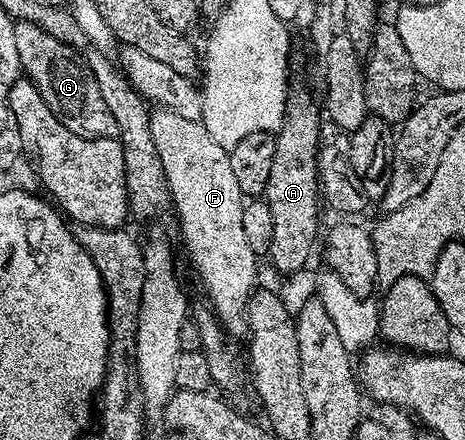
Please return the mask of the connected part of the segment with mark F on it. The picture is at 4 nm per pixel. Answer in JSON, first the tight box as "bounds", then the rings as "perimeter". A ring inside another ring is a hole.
{"bounds":[150,109,259,337],"perimeter":[[[158,109],[150,116],[152,125],[152,141],[156,141],[156,153],[160,153],[160,161],[164,165],[166,180],[170,186],[172,209],[178,213],[178,221],[182,225],[182,239],[186,242],[186,251],[198,270],[198,279],[206,290],[209,306],[231,337],[245,336],[250,329],[248,312],[250,297],[256,290],[254,282],[258,279],[259,256],[254,254],[252,245],[248,245],[244,234],[244,194],[236,176],[232,171],[230,151],[216,145],[208,133],[208,129],[200,121],[188,121],[188,117],[180,117],[180,113],[169,109]]]}

